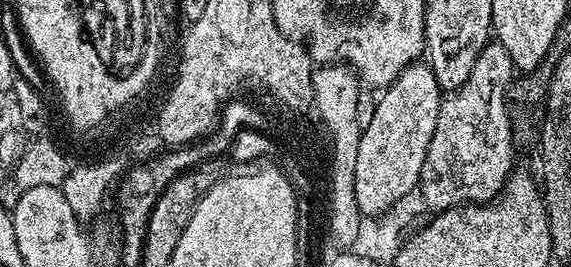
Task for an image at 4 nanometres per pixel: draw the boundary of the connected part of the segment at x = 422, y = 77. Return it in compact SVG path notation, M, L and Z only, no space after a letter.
M413 64L407 66L391 84L383 91L384 94L380 99L375 99L374 116L364 129L360 132L360 143L358 144L358 164L354 164L354 196L358 200L358 208L361 215L364 216L383 216L391 209L398 200L405 196L406 192L410 192L415 185L420 182L420 173L422 172L422 164L426 160L426 152L430 148L430 140L434 136L434 124L438 124L438 112L440 111L440 104L442 101L442 91L438 80L434 76L434 72L427 66L427 64Z

